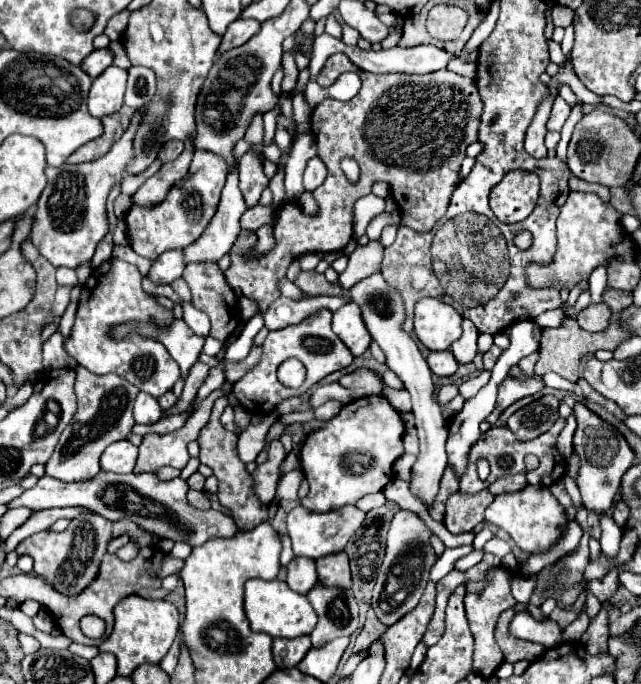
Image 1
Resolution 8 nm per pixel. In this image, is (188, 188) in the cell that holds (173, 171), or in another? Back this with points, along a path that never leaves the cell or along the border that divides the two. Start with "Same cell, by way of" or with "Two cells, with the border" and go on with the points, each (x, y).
Two cells, with the border (132, 204), (153, 206), (160, 203), (168, 195), (169, 189), (173, 185), (186, 178), (196, 150)

